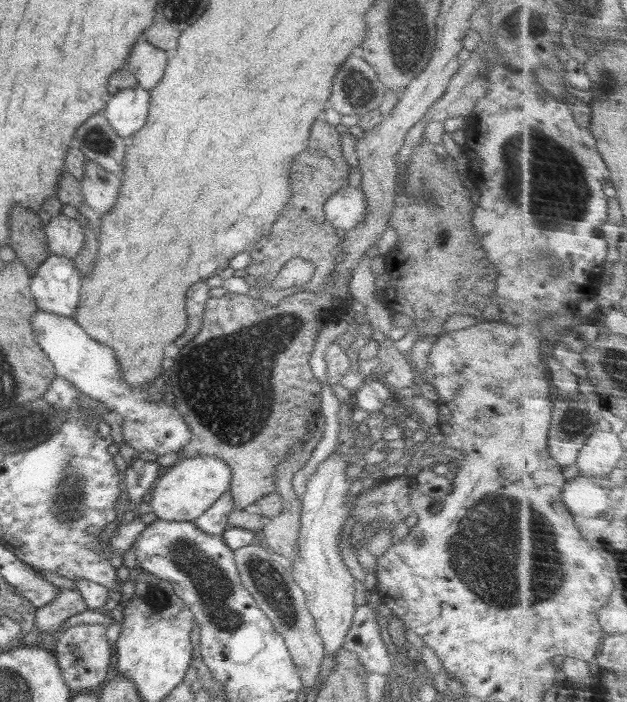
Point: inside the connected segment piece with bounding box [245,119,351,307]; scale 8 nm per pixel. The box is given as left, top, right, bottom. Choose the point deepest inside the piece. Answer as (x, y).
(302, 230)

